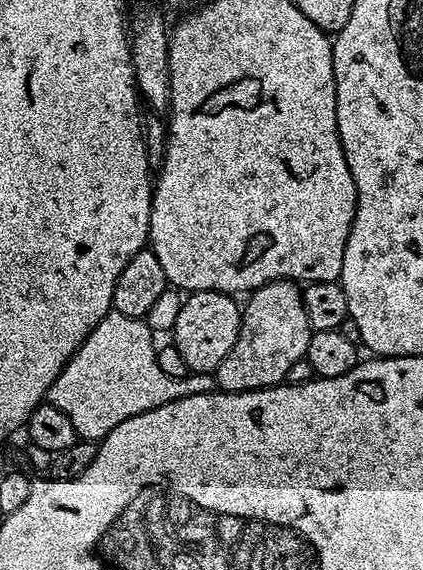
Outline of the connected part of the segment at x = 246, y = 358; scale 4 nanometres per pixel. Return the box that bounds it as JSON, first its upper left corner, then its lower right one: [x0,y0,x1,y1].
[212,280,312,394]

